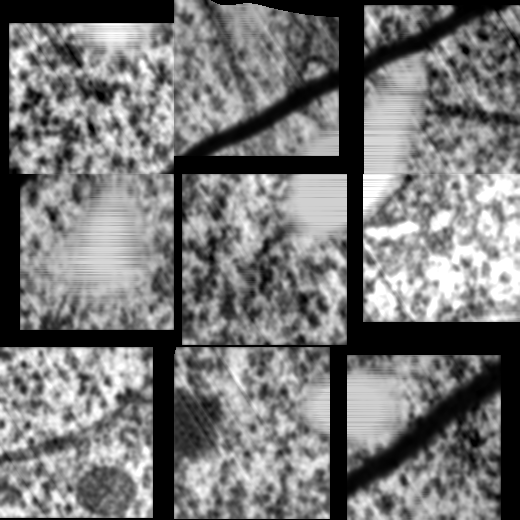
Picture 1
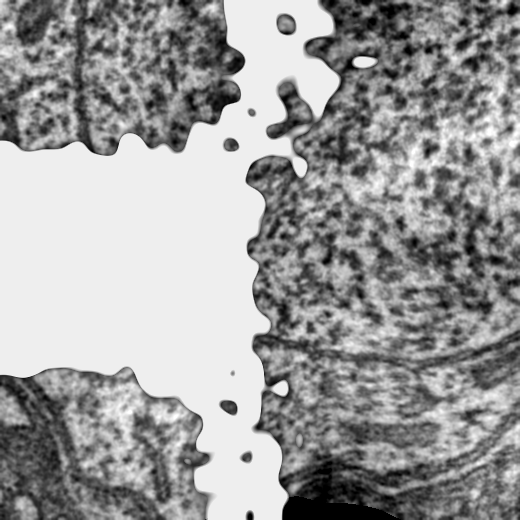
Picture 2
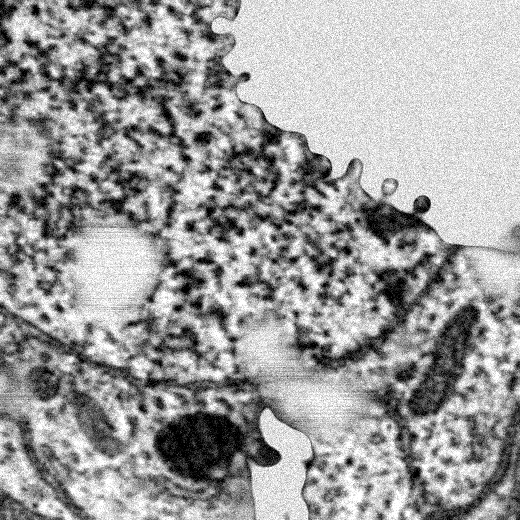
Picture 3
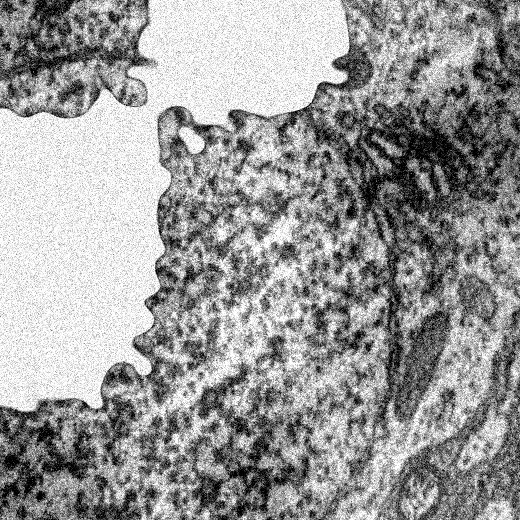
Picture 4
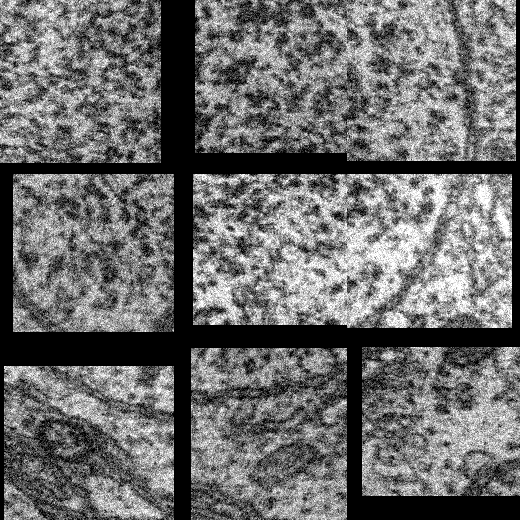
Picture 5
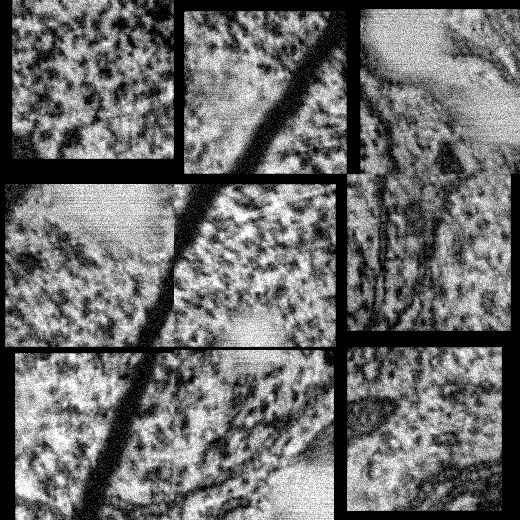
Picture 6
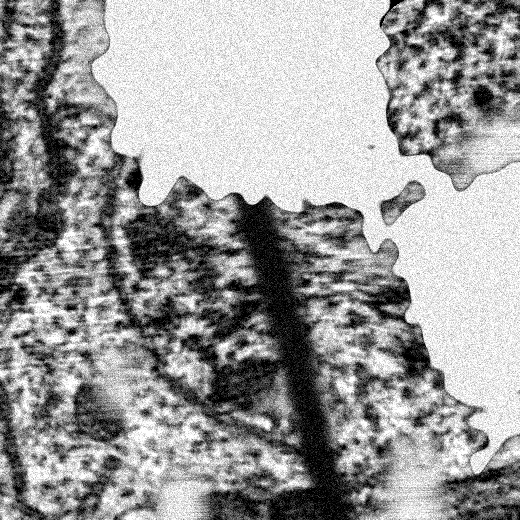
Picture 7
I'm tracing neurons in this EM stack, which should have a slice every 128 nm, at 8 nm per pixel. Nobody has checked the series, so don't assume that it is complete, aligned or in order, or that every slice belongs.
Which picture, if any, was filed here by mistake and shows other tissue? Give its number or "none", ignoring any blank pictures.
none

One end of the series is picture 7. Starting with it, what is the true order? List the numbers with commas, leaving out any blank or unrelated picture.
7, 3, 6, 2, 1, 4, 5

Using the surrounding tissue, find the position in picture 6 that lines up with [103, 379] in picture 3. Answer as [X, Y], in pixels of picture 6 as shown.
[376, 89]

